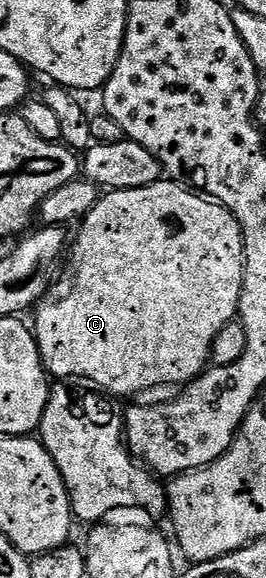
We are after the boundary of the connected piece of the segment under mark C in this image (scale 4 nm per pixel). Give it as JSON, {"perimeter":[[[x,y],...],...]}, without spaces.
{"perimeter":[[[163,178],[159,180],[158,183],[153,184],[152,186],[144,186],[140,190],[119,188],[117,190],[107,191],[105,195],[99,199],[98,205],[86,215],[85,220],[81,221],[79,228],[82,229],[78,232],[78,241],[76,241],[75,244],[73,241],[72,244],[72,252],[74,248],[74,264],[78,267],[78,277],[74,280],[74,289],[72,289],[63,300],[58,300],[55,304],[43,303],[41,305],[43,308],[40,309],[41,307],[39,307],[37,309],[37,312],[39,311],[38,317],[36,317],[35,320],[32,320],[32,331],[34,337],[38,339],[38,349],[42,355],[43,368],[46,369],[51,377],[58,376],[54,378],[57,378],[62,382],[70,382],[70,379],[72,379],[73,376],[78,380],[87,380],[87,382],[90,383],[87,385],[93,386],[95,389],[101,390],[103,393],[109,394],[114,398],[119,398],[118,396],[138,396],[141,392],[148,391],[149,388],[160,387],[161,384],[179,384],[179,386],[185,386],[197,380],[203,372],[207,371],[208,365],[211,363],[214,344],[217,342],[218,335],[226,326],[235,323],[236,317],[238,316],[238,303],[242,297],[242,277],[246,275],[246,251],[242,245],[242,231],[233,214],[231,214],[228,209],[222,207],[221,204],[207,198],[205,195],[199,194],[199,196],[197,196],[196,193],[189,192],[186,188],[181,188],[181,186],[178,185],[178,182],[175,182],[173,179]]]}

